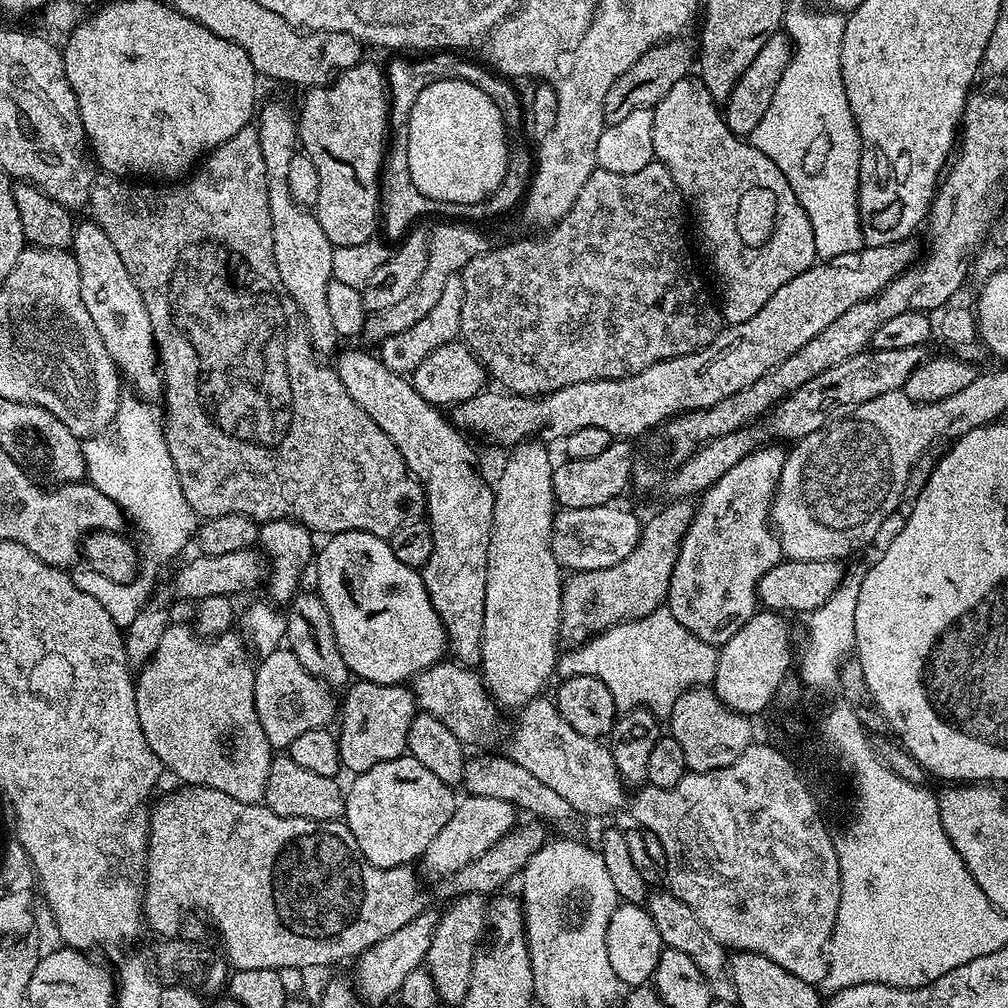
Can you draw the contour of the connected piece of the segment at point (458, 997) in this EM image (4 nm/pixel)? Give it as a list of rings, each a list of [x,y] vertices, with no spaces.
[[[481,893],[460,894],[455,899],[448,909],[440,912],[426,961],[430,978],[434,978],[434,986],[438,986],[440,1004],[444,1006],[459,1006],[466,998],[466,990],[470,990],[472,963],[485,939],[486,925],[490,920],[490,912],[486,904],[484,908],[485,897]]]

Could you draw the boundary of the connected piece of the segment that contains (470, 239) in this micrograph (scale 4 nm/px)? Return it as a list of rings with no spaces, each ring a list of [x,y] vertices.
[[[440,222],[436,229],[431,229],[428,238],[428,261],[426,270],[422,270],[422,278],[418,278],[418,286],[402,298],[395,306],[390,306],[390,310],[371,313],[364,321],[363,339],[368,339],[372,346],[379,345],[381,340],[394,334],[402,334],[402,330],[410,330],[414,322],[426,318],[430,310],[434,307],[438,298],[442,298],[442,290],[446,286],[447,280],[451,276],[460,274],[468,262],[476,255],[482,255],[486,250],[484,236],[479,232],[479,227],[469,226],[464,222]]]

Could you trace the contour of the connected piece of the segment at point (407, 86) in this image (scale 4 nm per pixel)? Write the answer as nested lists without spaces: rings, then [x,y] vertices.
[[[436,50],[431,54],[424,54],[421,56],[424,56],[421,58],[421,60],[396,60],[392,65],[387,65],[387,83],[391,85],[393,89],[400,88],[402,95],[409,95],[408,97],[411,97],[414,90],[419,90],[425,88],[426,86],[430,86],[434,81],[436,81],[437,78],[465,80],[474,86],[478,86],[478,90],[482,90],[486,94],[490,94],[490,98],[496,103],[498,110],[502,114],[505,128],[509,130],[515,130],[515,128],[520,130],[524,128],[526,108],[522,103],[522,100],[520,104],[520,96],[518,93],[516,93],[516,88],[514,85],[512,85],[515,83],[513,83],[511,79],[497,74],[491,67],[485,66],[483,63],[480,65],[475,64],[475,62],[472,60],[463,60],[463,58],[460,57],[463,55],[457,54],[452,50]]]

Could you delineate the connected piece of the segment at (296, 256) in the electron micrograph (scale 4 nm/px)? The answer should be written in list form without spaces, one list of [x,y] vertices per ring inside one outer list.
[[[268,104],[263,108],[264,105],[258,112],[258,120],[260,116],[258,127],[262,162],[266,162],[274,262],[278,266],[278,278],[282,278],[282,286],[286,286],[290,298],[294,298],[294,302],[300,307],[312,349],[321,357],[328,358],[328,355],[331,357],[337,351],[336,343],[338,343],[334,318],[330,315],[328,302],[328,283],[332,280],[333,246],[330,238],[326,238],[322,226],[316,221],[315,211],[294,202],[290,186],[286,186],[290,158],[296,156],[298,144],[298,122],[293,109],[291,112],[284,104]]]

